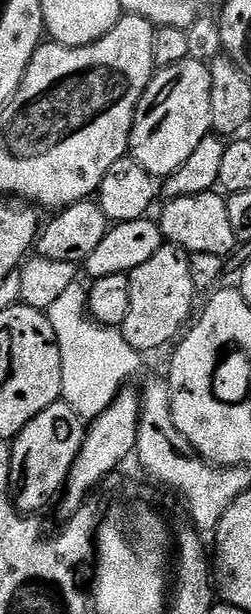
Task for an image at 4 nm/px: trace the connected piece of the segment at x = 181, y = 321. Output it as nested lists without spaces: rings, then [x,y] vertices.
[[[166,244],[159,248],[159,252],[155,252],[155,256],[151,256],[151,260],[147,260],[147,264],[139,264],[139,268],[128,274],[131,284],[131,308],[127,308],[127,320],[119,329],[127,344],[131,344],[131,348],[139,352],[157,350],[169,341],[172,343],[186,329],[194,313],[195,295],[189,259],[188,250]]]

